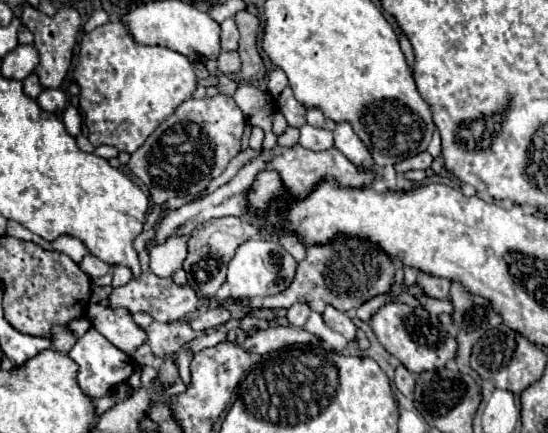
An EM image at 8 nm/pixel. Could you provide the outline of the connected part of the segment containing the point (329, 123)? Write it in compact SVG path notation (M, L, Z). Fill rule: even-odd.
M318 107L308 109L306 121L308 121L310 125L314 125L314 127L322 127L322 129L330 129L330 131L336 127L336 123L334 123L332 119L328 119L328 117L322 113L322 109L318 109Z

